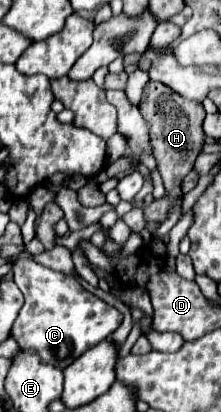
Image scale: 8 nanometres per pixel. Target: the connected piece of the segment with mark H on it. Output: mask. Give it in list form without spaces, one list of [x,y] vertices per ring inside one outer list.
[[[148,82],[140,100],[140,110],[150,124],[150,136],[152,136],[152,148],[154,148],[154,158],[158,162],[158,170],[164,182],[164,188],[168,192],[166,198],[154,200],[148,208],[144,208],[146,222],[162,222],[168,214],[168,208],[172,206],[172,200],[178,198],[180,192],[180,182],[182,178],[192,170],[196,156],[202,152],[204,146],[204,108],[198,102],[192,102],[188,98],[182,98],[180,94],[174,94],[168,86],[162,86],[158,82]]]

